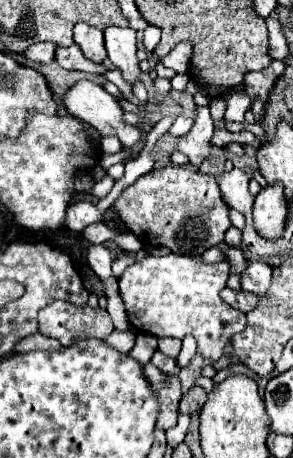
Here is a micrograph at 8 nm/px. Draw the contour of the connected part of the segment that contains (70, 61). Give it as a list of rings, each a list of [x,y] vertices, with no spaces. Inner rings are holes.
[[[72,44],[68,48],[56,48],[56,62],[66,68],[66,70],[82,70],[82,72],[90,72],[90,74],[104,74],[110,70],[110,64],[102,62],[90,62],[82,50],[78,48],[78,44]]]

